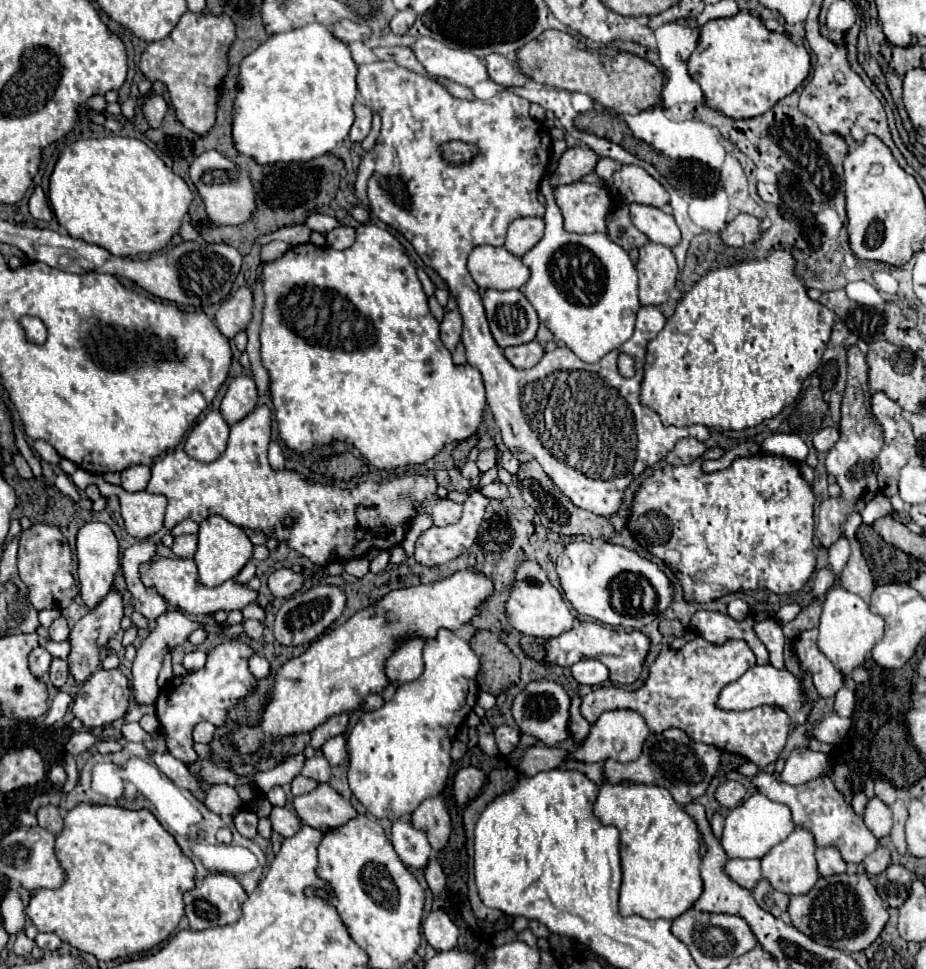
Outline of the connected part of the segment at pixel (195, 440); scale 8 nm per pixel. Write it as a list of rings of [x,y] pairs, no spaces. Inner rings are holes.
[[[210,410],[188,432],[184,452],[200,462],[212,462],[224,452],[226,440],[228,440],[228,424],[224,422],[218,410]]]

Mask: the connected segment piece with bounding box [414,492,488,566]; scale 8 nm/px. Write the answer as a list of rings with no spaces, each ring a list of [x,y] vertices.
[[[472,492],[462,504],[462,522],[454,528],[428,528],[416,540],[416,562],[422,566],[438,566],[462,556],[476,540],[478,526],[484,516],[488,498]]]

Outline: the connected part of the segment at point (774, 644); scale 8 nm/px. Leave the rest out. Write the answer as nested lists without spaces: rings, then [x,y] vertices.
[[[766,618],[766,620],[760,620],[760,622],[754,624],[754,632],[760,638],[760,642],[768,648],[768,652],[770,652],[770,664],[774,668],[782,670],[784,668],[784,656],[782,656],[782,652],[784,652],[784,642],[786,642],[786,638],[782,634],[782,626],[776,620]]]

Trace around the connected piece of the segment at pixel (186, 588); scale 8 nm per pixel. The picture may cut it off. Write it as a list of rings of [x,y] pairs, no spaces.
[[[156,558],[152,562],[146,562],[140,566],[140,580],[146,588],[154,588],[172,608],[178,608],[192,616],[204,616],[208,612],[216,610],[242,610],[250,602],[256,602],[256,592],[252,592],[248,586],[240,586],[234,580],[224,582],[218,588],[206,588],[198,582],[198,570],[194,560],[182,560],[182,558]]]

